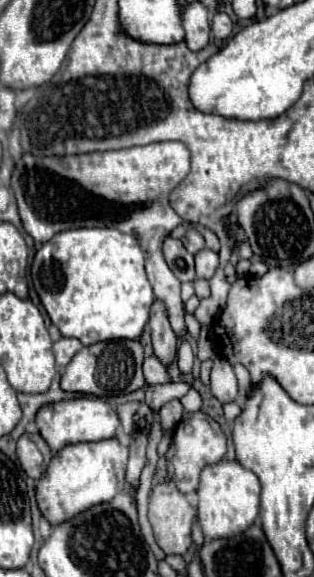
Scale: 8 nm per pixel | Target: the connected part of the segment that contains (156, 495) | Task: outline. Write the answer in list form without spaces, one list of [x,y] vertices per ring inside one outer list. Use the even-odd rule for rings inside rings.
[[[159,483],[149,495],[149,523],[157,545],[165,555],[183,555],[191,547],[191,527],[195,507],[175,487],[175,483]]]

